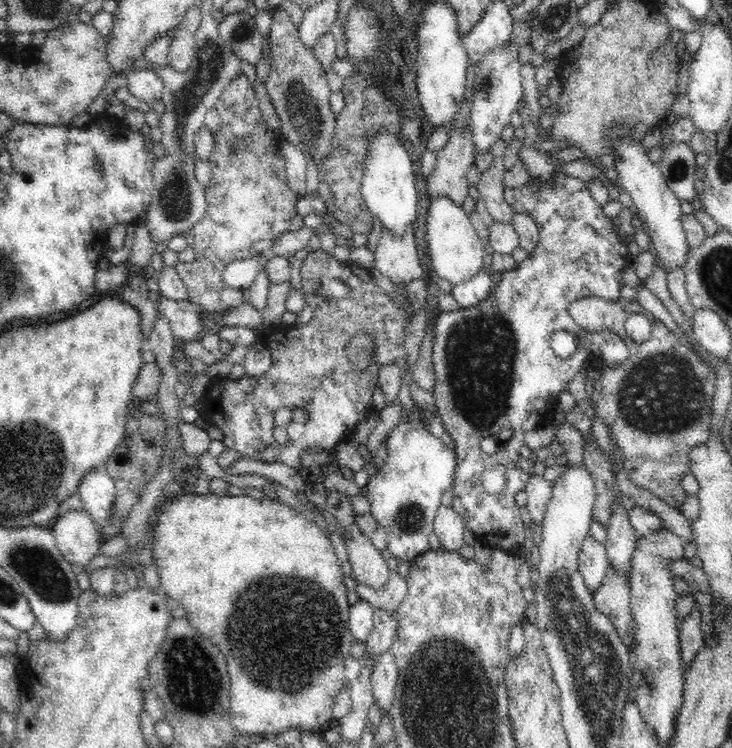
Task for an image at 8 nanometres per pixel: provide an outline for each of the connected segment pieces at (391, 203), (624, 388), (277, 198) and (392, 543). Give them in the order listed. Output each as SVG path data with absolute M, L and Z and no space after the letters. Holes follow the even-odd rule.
M379 129L368 136L368 154L364 162L364 176L361 195L374 218L380 220L383 228L396 234L404 234L416 220L418 212L418 190L416 176L408 150L402 140L386 129Z
M586 297L571 302L567 310L583 330L601 332L610 329L626 343L628 358L620 366L602 368L600 378L594 382L591 406L609 427L613 442L622 453L622 465L630 480L670 506L680 507L687 497L680 480L689 474L692 450L705 444L711 434L708 422L714 402L715 373L694 350L678 342L666 325L642 309L635 300L608 301L600 297ZM634 314L643 315L652 324L651 336L646 342L635 342L624 329L628 316Z
M241 72L238 78L229 82L215 102L215 108L220 114L221 124L213 134L214 147L208 158L213 177L205 188L207 209L198 222L183 232L188 246L194 249L195 257L192 262L179 262L173 266L184 281L191 301L206 313L220 313L238 306L245 298L243 289L233 289L224 283L222 273L229 262L260 255L262 251L271 248L276 236L294 232L304 226L302 215L296 211L296 202L300 196L288 186L285 158L262 119L255 87L251 85L250 78Z
M403 409L403 417L397 426L392 428L386 436L388 455L384 466L377 470L375 475L369 477L367 483L367 500L370 502L370 513L380 523L386 531L387 549L392 557L399 558L404 562L412 562L413 558L427 552L429 548L428 536L433 531L433 522L436 512L440 508L442 494L452 489L454 474L457 469L457 455L447 448L440 439L432 435L423 425L424 410L419 411L411 418L415 418L415 423L408 423L408 415Z

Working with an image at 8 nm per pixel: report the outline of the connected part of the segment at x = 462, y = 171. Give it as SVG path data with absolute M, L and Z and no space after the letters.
M469 122L462 129L450 126L448 130L448 142L437 152L435 169L426 178L427 190L430 200L444 196L461 207L468 197L468 188L472 185L466 177L475 160L472 127Z

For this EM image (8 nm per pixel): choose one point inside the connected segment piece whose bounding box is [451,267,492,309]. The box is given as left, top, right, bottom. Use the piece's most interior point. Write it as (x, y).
(470, 293)

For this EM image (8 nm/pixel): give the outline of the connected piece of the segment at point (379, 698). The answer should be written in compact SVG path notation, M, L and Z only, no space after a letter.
M390 650L374 658L374 668L370 674L373 699L380 710L388 710L393 702L398 676L397 664Z

